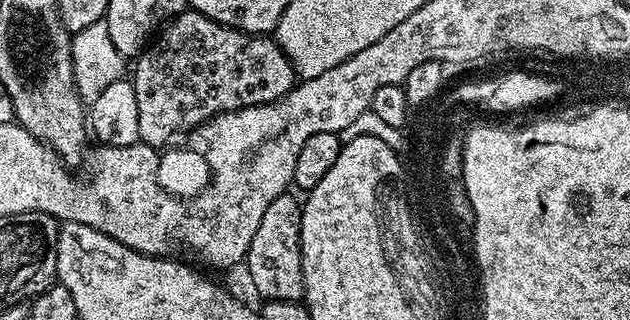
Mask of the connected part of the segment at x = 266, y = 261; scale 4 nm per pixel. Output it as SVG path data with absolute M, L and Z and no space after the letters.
M288 191L277 195L273 203L265 210L261 219L261 227L257 227L257 235L253 235L253 243L249 243L249 251L245 262L245 270L251 276L251 285L267 301L304 300L305 275L303 274L303 256L301 255L301 215L303 206L300 198Z

